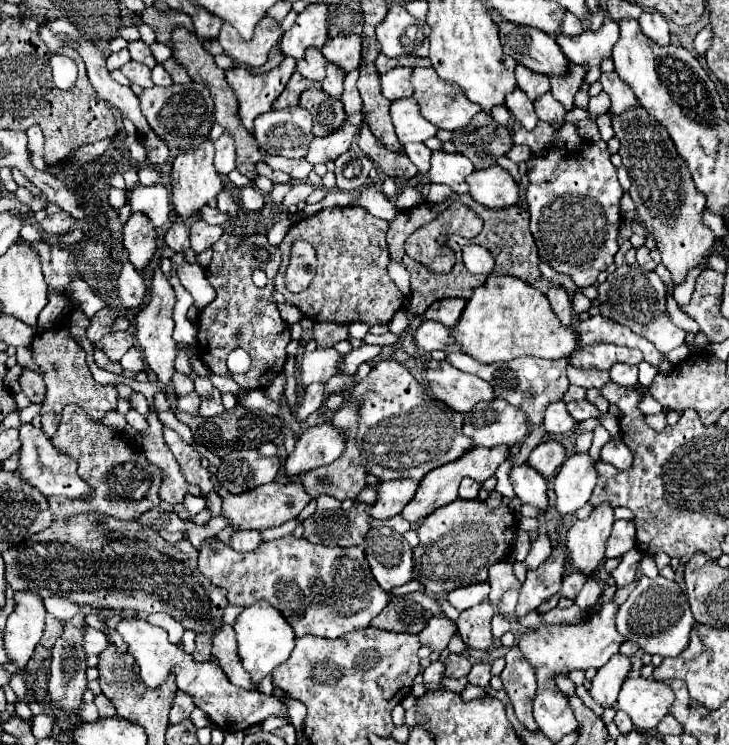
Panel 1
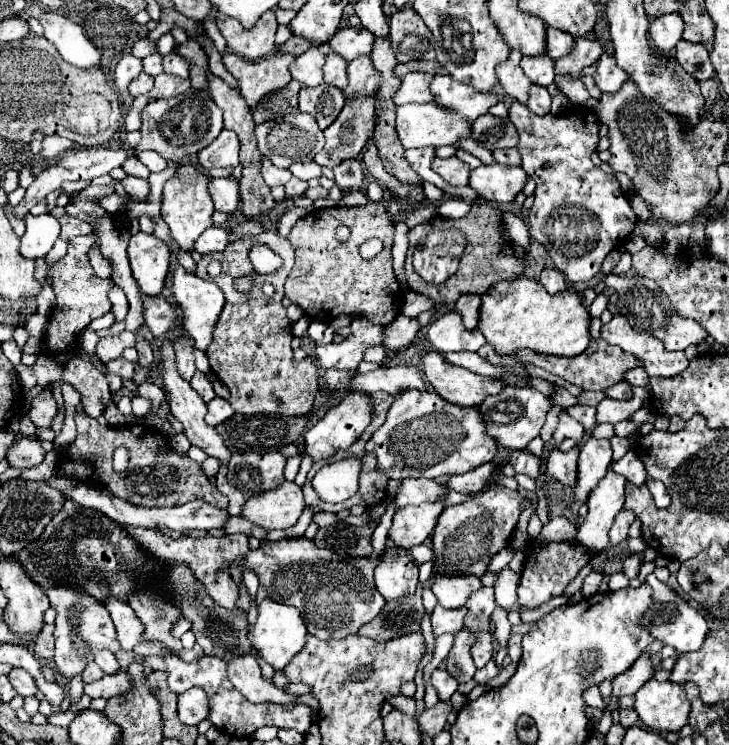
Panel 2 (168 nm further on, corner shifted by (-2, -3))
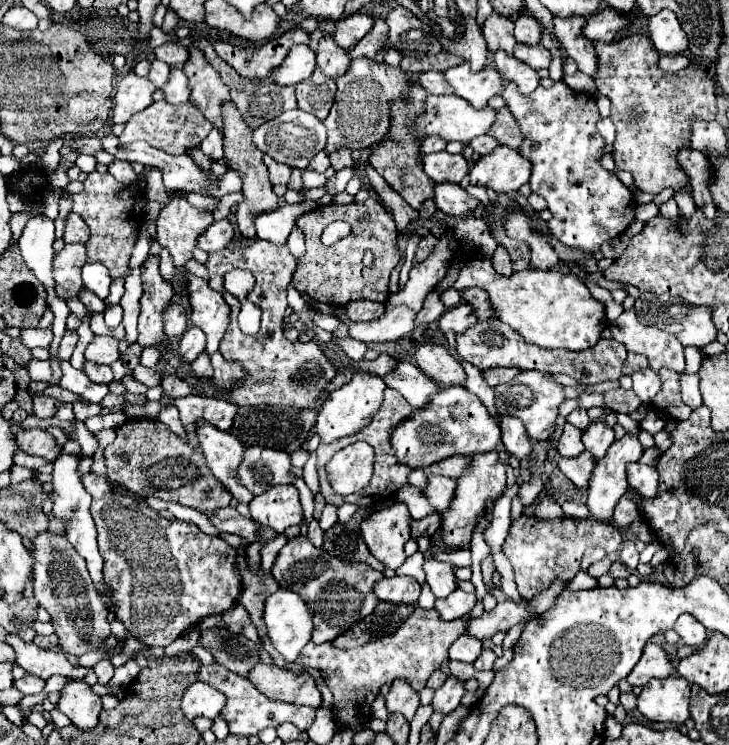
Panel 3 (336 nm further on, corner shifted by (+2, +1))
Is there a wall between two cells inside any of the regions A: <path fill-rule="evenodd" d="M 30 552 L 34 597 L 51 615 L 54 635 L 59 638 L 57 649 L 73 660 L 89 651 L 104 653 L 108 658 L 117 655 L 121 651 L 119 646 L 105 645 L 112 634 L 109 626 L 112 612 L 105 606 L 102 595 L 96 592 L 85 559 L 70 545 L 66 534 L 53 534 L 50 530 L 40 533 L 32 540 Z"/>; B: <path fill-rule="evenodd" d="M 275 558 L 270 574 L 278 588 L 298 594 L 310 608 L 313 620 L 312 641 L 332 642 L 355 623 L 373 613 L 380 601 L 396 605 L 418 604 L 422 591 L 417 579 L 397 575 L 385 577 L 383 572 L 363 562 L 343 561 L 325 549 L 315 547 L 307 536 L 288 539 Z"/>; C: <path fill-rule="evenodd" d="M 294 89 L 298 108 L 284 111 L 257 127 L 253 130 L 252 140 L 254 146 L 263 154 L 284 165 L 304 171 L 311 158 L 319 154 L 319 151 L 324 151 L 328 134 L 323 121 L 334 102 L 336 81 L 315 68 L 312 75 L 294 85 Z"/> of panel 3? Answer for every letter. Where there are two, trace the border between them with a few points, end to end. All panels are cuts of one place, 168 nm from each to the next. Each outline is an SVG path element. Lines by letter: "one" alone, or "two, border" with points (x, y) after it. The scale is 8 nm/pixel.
A: one
B: two, border (383, 576), (373, 586), (373, 593), (380, 600)
C: two, border (298, 108), (314, 114), (322, 122)

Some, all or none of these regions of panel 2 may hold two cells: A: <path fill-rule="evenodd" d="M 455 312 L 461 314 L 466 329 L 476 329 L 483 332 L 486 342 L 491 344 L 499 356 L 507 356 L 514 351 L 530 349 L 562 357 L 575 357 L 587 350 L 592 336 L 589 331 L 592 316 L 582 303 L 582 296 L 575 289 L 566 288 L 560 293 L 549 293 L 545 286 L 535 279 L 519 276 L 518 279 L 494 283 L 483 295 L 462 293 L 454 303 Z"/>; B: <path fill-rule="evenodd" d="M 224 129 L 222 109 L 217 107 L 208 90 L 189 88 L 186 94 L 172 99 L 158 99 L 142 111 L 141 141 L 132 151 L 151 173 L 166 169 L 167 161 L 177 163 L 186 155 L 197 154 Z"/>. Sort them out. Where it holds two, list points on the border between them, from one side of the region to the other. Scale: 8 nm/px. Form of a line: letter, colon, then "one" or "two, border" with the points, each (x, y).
A: two, border (482, 295), (479, 311), (478, 327)
B: two, border (135, 153), (150, 149), (157, 152), (166, 161)

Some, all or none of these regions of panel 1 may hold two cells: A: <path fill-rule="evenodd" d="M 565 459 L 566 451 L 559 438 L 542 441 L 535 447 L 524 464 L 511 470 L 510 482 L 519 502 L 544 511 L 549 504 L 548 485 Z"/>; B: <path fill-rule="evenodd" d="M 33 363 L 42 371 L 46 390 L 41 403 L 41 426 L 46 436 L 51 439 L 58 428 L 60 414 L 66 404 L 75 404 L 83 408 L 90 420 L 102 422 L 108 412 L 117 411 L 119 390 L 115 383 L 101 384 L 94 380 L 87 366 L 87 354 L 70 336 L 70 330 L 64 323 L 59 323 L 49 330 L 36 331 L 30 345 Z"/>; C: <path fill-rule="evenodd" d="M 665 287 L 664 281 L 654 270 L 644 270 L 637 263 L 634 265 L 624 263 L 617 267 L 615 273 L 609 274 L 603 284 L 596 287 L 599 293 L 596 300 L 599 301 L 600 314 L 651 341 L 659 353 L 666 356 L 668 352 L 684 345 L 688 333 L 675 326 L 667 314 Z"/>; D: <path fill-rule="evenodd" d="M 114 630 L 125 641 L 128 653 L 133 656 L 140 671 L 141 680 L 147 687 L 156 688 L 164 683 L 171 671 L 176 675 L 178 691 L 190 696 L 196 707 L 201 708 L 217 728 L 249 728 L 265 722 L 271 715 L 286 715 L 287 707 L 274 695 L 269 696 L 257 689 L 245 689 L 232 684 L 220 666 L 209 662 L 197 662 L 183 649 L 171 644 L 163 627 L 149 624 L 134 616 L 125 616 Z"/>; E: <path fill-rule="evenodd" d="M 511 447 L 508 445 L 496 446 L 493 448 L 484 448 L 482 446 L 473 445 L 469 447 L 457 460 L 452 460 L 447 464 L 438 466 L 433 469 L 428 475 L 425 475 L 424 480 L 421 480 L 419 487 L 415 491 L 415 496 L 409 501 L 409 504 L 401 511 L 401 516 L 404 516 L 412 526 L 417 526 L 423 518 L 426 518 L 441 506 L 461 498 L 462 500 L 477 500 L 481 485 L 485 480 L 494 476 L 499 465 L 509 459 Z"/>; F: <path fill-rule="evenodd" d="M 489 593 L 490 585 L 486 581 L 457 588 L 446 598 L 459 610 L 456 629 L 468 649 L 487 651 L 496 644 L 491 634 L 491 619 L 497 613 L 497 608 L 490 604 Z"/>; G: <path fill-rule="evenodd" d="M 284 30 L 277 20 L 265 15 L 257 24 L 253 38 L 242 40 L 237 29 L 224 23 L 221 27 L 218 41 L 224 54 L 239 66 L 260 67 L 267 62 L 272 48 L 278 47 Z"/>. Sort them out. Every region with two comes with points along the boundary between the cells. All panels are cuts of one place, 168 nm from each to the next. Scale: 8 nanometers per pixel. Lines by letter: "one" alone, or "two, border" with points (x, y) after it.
A: two, border (524, 463), (536, 469), (545, 478), (550, 480)
B: one
C: one
D: one
E: two, border (479, 484), (474, 479), (466, 476), (458, 485), (458, 497)
F: two, border (487, 599), (476, 606), (462, 609), (459, 612)
G: one

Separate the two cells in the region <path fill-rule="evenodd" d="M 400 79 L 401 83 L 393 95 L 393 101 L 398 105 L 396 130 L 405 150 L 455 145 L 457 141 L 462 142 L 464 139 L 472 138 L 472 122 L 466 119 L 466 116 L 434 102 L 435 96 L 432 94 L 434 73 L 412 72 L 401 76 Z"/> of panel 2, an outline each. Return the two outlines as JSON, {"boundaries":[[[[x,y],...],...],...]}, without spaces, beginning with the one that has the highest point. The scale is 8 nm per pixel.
{"boundaries":[[[[412,72],[401,76],[400,79],[399,89],[393,95],[393,101],[398,106],[434,102],[435,96],[432,94],[434,73]]],[[[435,102],[410,103],[397,106],[396,130],[405,150],[429,146],[438,148],[442,145],[455,145],[457,141],[462,142],[464,139],[472,138],[472,122],[466,119],[466,116]]]]}

